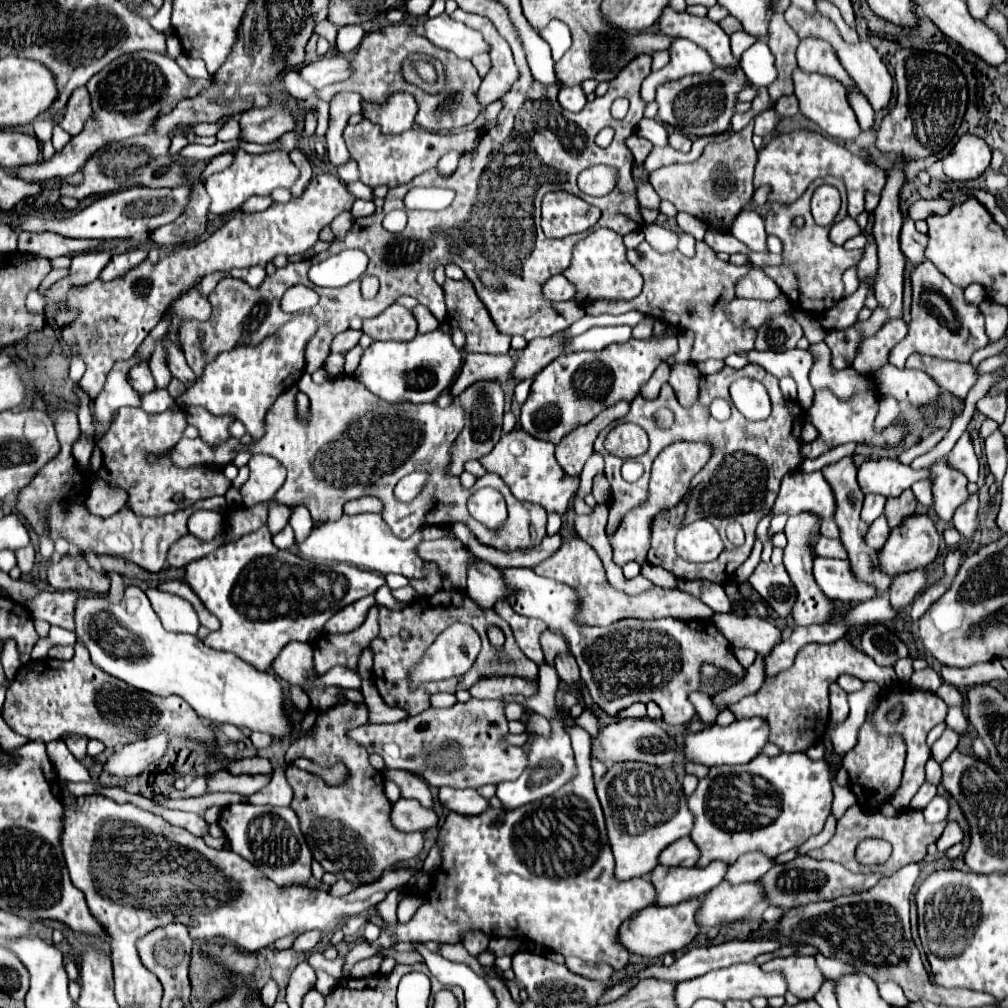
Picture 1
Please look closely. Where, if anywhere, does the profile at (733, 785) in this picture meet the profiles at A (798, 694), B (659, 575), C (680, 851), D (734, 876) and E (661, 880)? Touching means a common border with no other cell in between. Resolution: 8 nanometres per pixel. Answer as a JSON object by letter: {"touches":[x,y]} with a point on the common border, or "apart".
{"A":{"touches":[794,752]},"B":"apart","C":{"touches":[697,848]},"D":{"touches":[750,852]},"E":{"touches":[712,861]}}

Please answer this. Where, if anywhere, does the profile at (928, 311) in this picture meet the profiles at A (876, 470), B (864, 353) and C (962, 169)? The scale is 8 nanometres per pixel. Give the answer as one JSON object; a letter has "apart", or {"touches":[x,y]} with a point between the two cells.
{"A":"apart","B":{"touches":[898,342]},"C":"apart"}

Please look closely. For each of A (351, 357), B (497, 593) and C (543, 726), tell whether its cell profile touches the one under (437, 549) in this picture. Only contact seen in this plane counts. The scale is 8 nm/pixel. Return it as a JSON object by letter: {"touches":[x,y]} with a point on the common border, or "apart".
{"A":"apart","B":{"touches":[469,568]},"C":"apart"}

